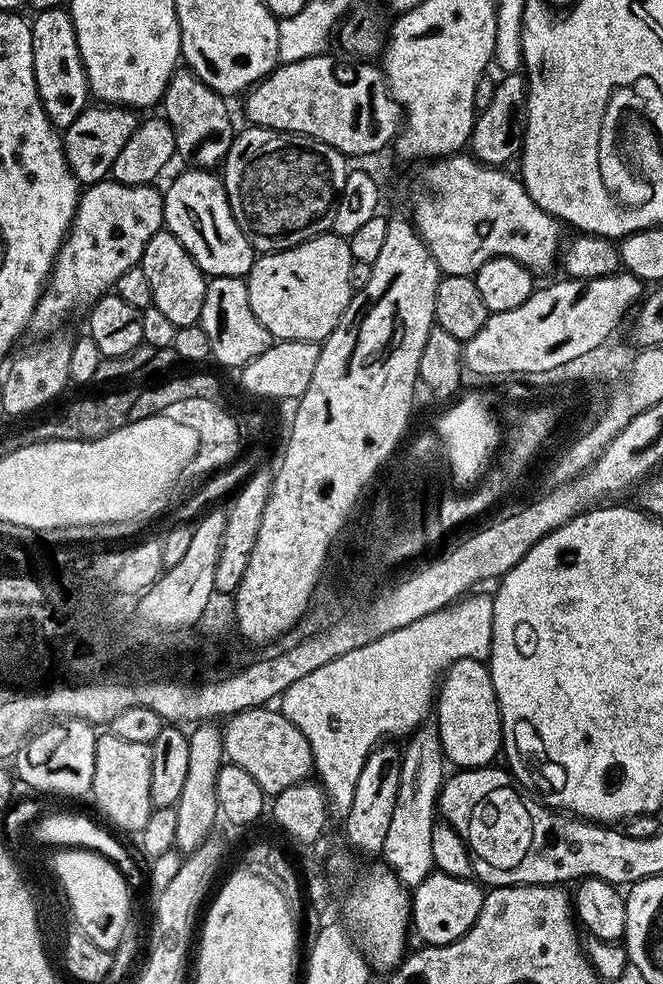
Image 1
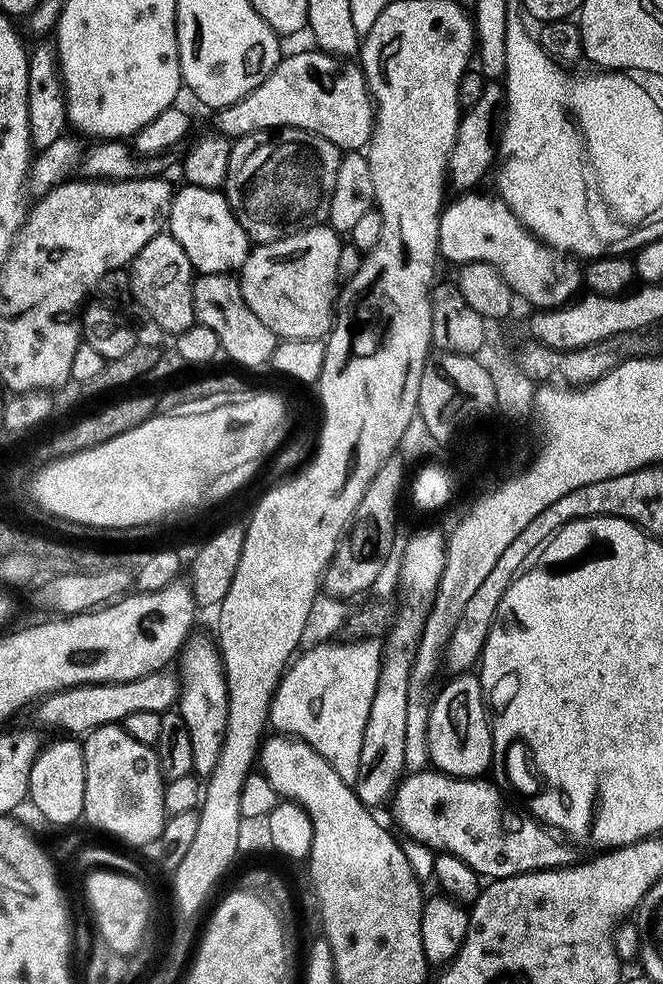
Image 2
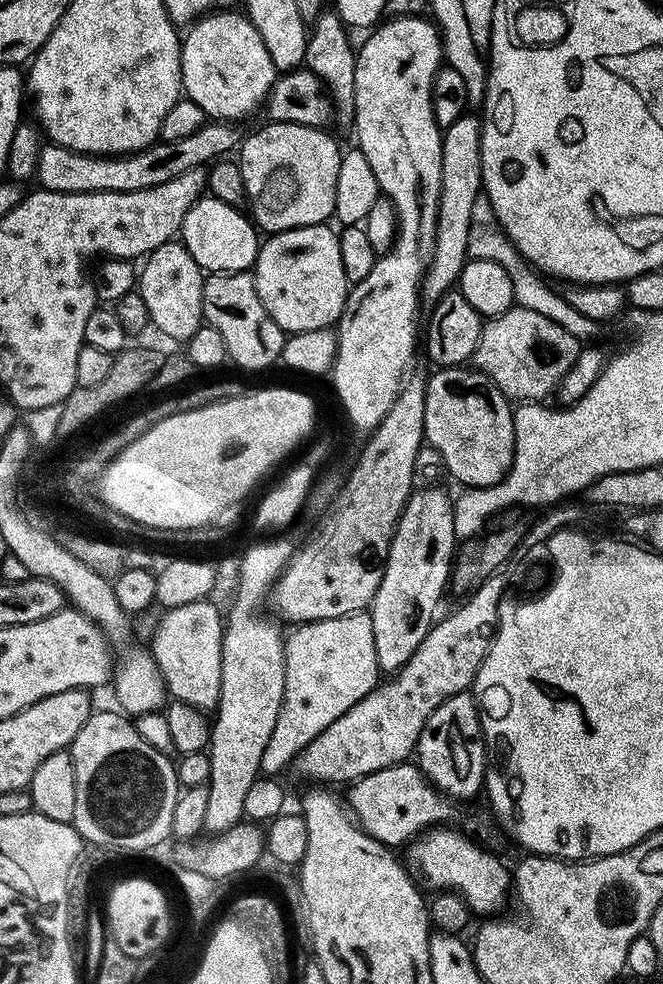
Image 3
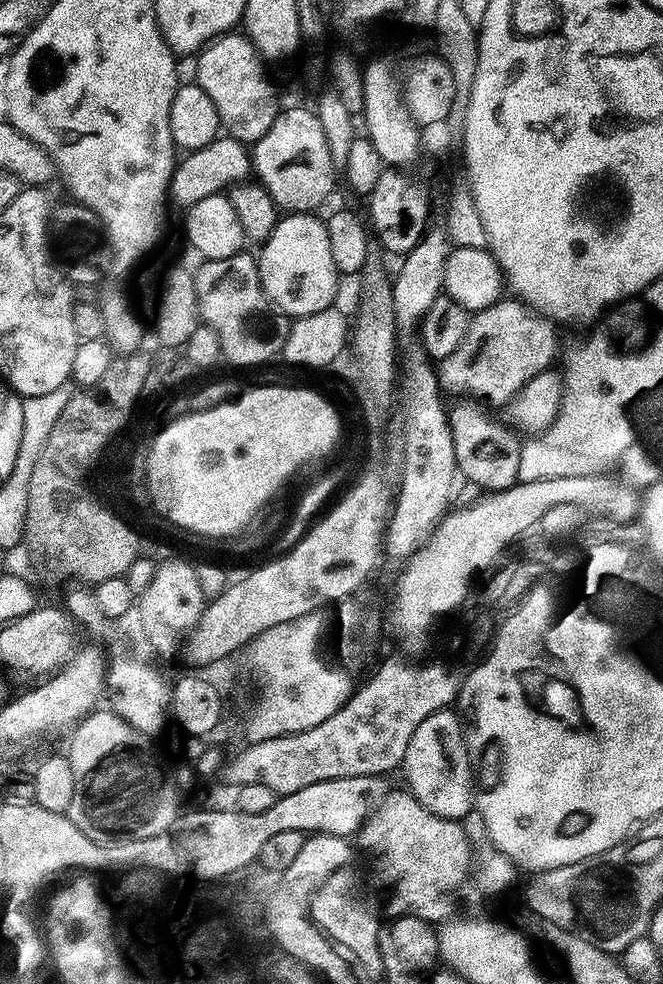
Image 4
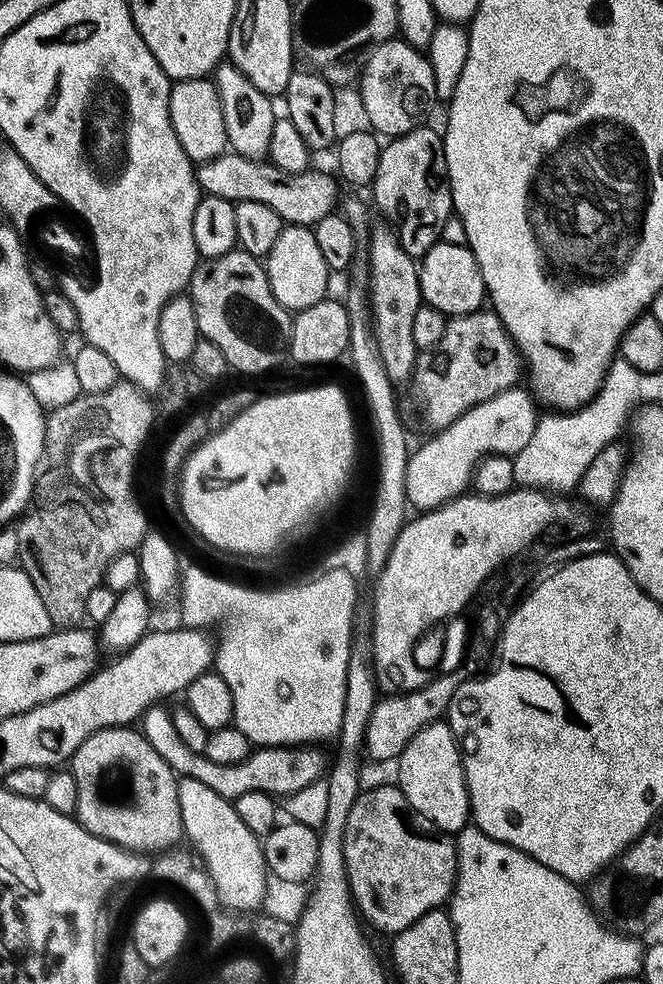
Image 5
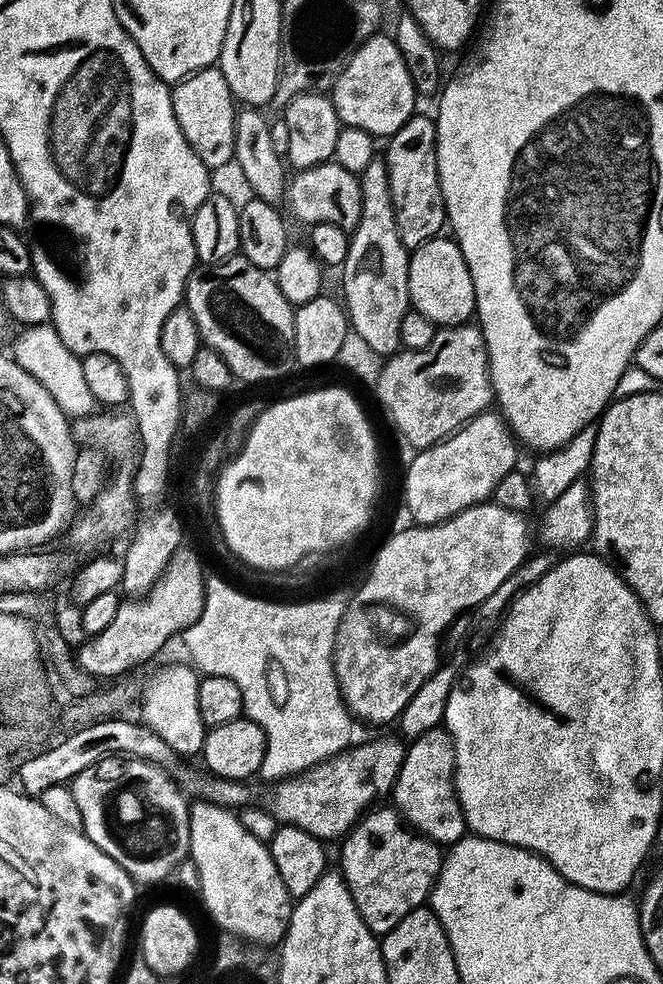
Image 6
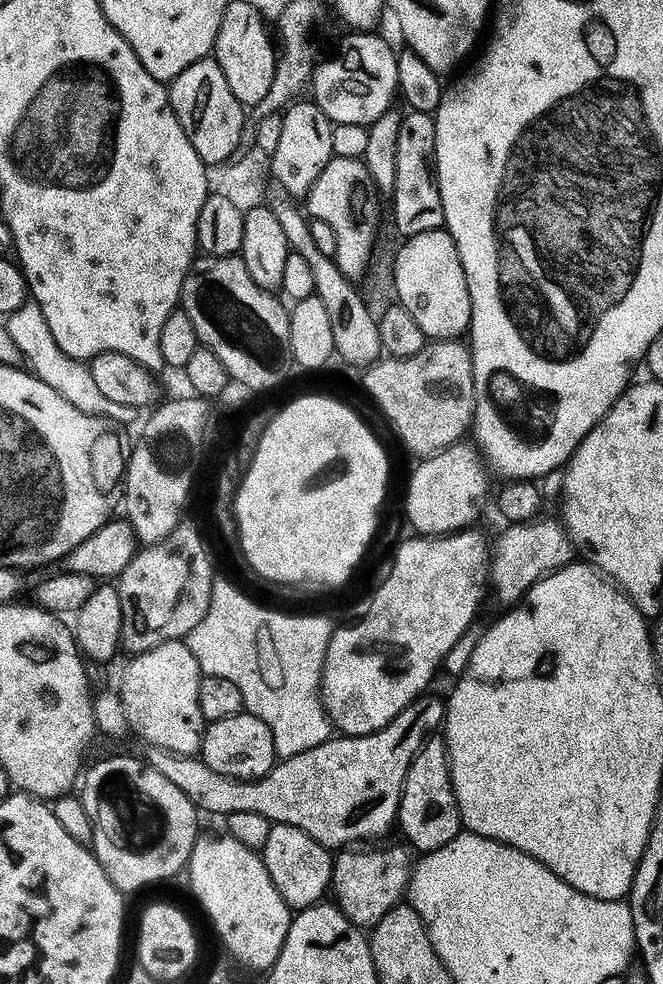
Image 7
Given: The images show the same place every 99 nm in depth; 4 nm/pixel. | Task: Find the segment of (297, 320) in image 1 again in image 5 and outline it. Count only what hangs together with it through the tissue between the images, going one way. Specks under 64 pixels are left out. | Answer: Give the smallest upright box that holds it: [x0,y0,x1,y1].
[266,224,330,313]

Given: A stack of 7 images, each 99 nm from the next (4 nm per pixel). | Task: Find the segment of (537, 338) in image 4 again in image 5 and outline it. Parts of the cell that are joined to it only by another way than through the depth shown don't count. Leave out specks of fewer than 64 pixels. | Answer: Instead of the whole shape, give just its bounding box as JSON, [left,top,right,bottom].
[414,310,522,430]

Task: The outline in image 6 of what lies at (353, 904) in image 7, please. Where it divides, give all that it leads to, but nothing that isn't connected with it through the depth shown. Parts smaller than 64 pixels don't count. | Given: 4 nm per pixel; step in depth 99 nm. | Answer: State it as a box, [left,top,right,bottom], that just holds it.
[338,807,442,938]

